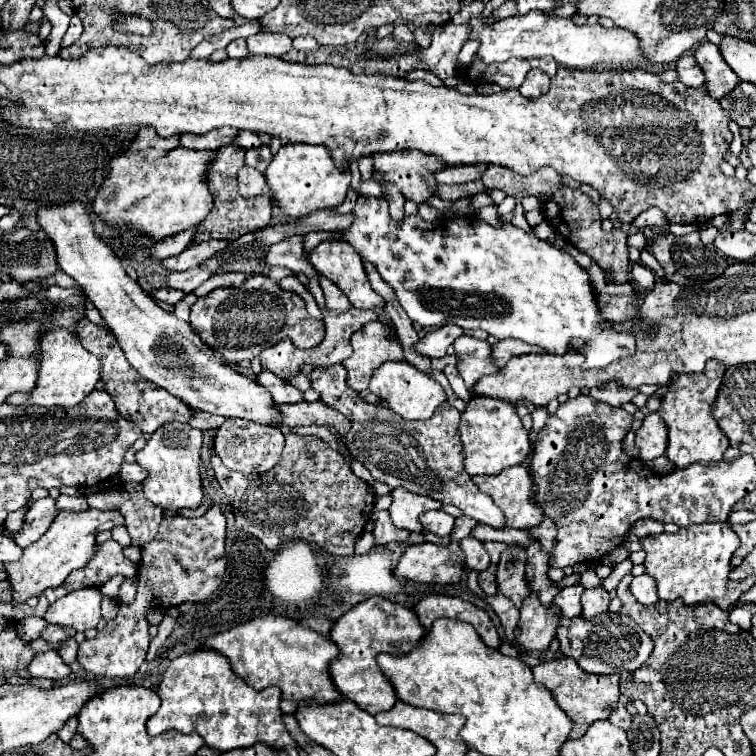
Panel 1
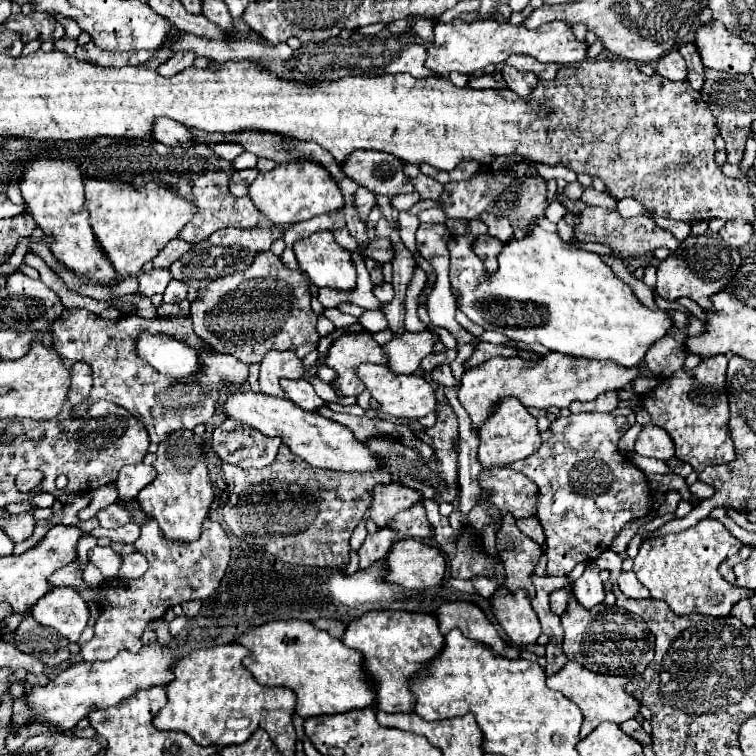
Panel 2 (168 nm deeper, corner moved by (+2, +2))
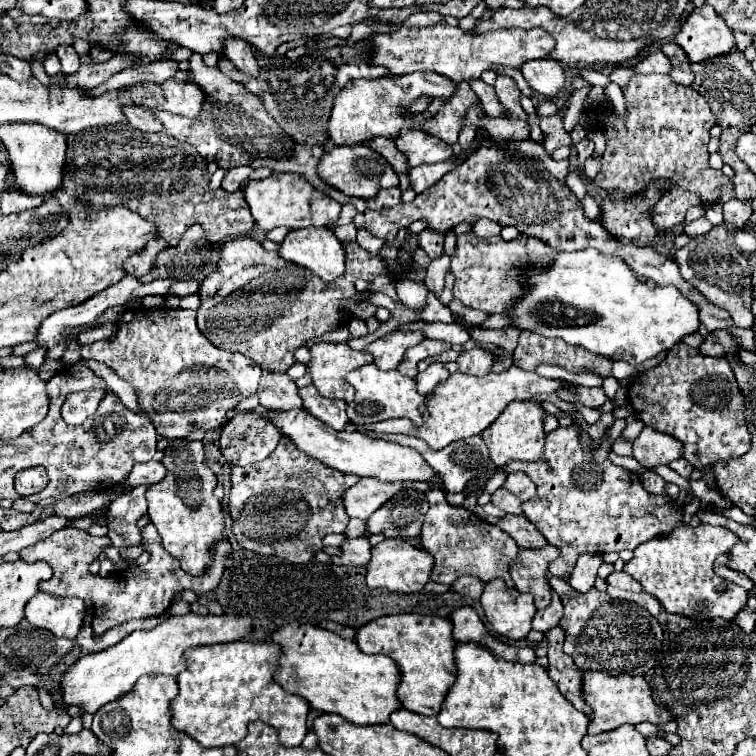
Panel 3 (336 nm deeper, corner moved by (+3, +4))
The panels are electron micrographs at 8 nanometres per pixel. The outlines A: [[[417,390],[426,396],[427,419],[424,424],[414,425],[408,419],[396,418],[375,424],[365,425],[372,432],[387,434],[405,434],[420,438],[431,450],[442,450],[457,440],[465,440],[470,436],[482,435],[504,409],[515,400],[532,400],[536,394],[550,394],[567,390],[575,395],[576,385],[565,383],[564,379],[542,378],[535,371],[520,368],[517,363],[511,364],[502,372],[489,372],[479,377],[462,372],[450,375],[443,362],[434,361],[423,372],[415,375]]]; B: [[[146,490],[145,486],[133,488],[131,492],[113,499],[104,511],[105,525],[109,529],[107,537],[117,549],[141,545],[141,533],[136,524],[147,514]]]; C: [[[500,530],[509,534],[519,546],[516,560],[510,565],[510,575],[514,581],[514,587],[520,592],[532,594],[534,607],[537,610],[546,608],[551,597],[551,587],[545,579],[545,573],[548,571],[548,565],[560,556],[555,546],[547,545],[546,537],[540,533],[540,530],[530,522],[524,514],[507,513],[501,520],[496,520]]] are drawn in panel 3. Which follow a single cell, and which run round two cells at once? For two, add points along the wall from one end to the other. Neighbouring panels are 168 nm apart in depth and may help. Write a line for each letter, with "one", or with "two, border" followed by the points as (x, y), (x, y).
A: two, border (450, 376), (438, 386), (427, 397)
B: one
C: two, border (547, 545), (538, 548), (519, 547)

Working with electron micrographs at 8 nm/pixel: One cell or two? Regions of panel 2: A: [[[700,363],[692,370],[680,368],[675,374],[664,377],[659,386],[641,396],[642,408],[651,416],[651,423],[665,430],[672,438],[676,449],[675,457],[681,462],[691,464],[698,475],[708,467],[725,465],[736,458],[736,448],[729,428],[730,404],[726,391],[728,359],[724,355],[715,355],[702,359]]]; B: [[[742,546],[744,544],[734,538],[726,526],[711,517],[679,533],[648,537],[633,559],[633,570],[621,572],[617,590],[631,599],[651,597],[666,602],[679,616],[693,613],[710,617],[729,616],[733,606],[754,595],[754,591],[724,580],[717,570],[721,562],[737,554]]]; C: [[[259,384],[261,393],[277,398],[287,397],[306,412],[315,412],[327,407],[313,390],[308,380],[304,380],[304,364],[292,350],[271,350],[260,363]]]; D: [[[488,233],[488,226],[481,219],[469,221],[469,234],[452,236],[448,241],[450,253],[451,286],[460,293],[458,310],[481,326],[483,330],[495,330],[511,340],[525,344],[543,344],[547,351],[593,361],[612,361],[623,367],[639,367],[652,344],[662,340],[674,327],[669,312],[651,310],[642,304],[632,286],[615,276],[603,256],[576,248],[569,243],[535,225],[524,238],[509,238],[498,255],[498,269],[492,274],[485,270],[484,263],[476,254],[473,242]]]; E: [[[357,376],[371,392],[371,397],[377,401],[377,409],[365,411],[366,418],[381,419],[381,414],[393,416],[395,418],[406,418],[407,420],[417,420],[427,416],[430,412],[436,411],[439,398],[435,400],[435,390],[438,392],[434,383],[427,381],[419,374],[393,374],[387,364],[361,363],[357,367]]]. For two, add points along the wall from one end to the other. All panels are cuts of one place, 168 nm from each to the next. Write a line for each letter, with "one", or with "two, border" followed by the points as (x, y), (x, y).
A: one
B: two, border (633, 571), (633, 574), (640, 583), (648, 590), (650, 596)
C: two, border (303, 378), (283, 378), (279, 382), (280, 388), (286, 396)
D: one
E: one

